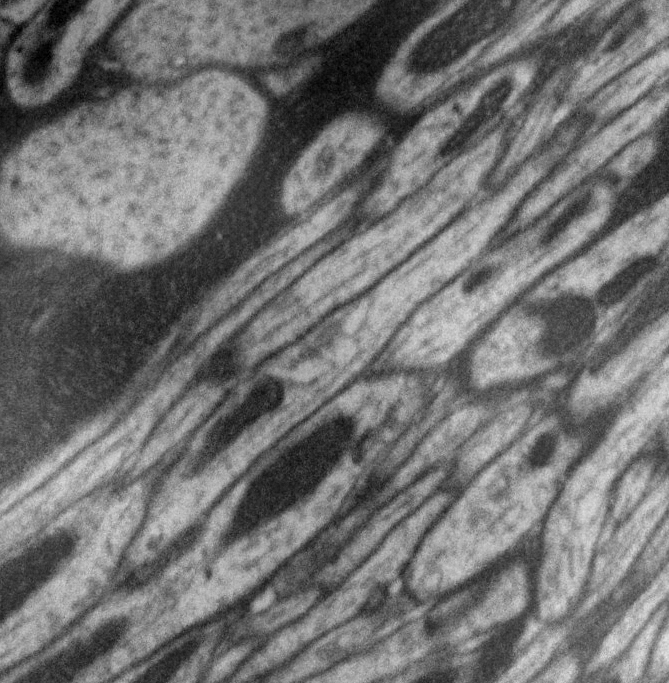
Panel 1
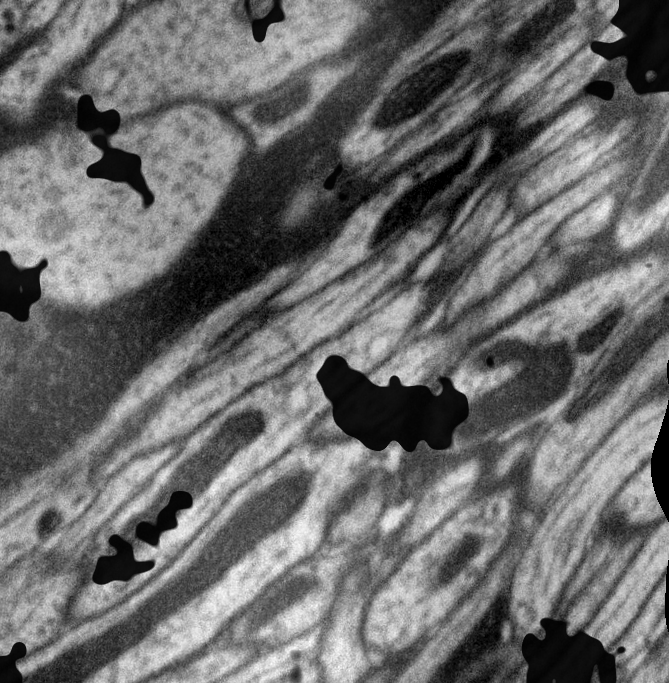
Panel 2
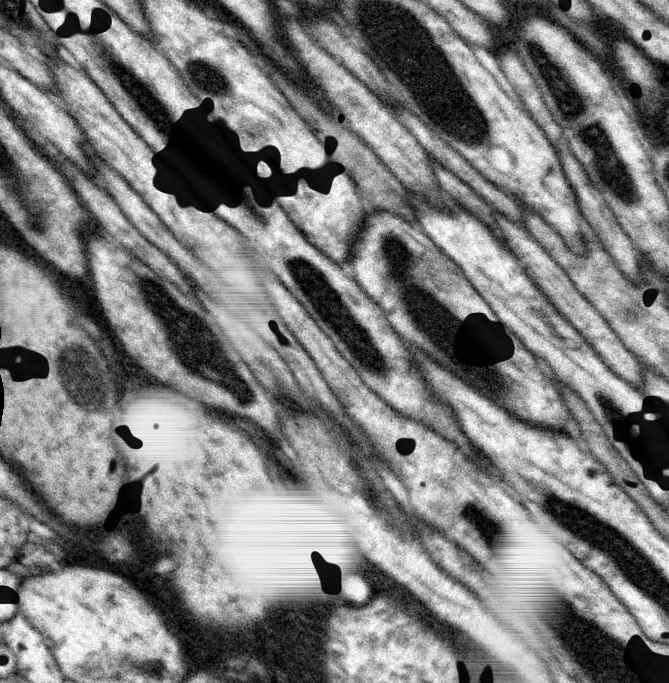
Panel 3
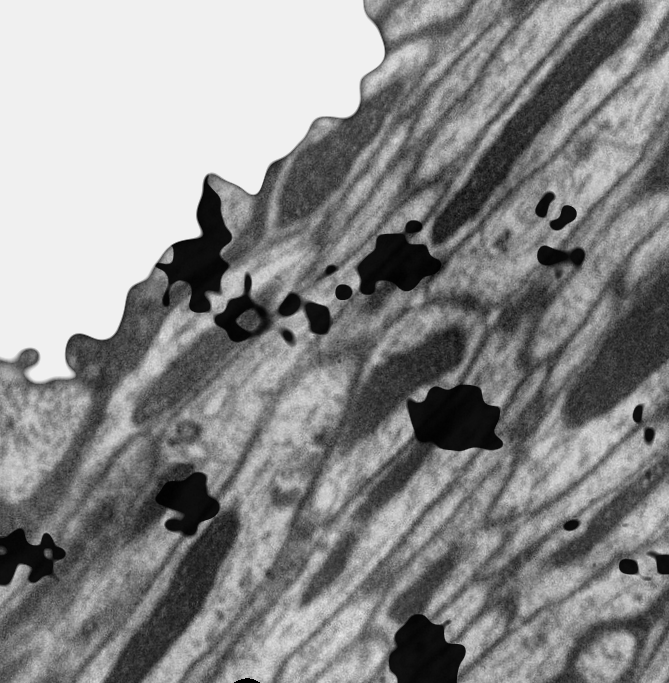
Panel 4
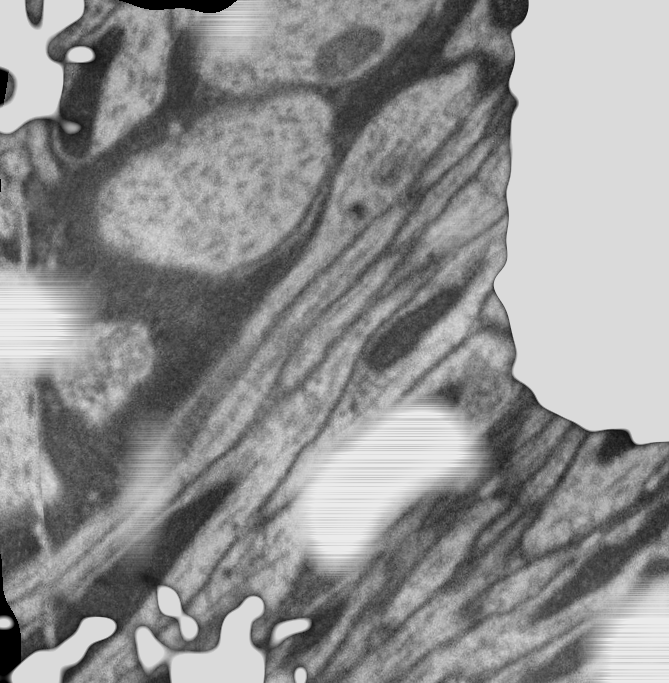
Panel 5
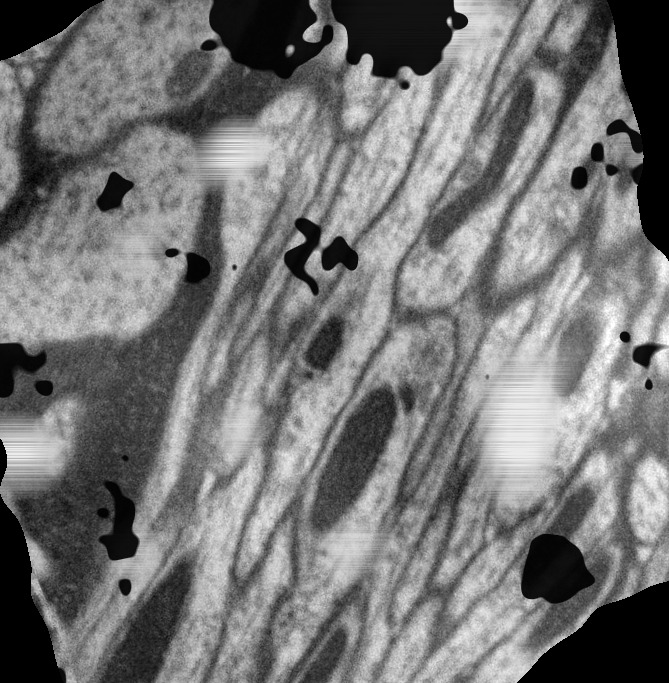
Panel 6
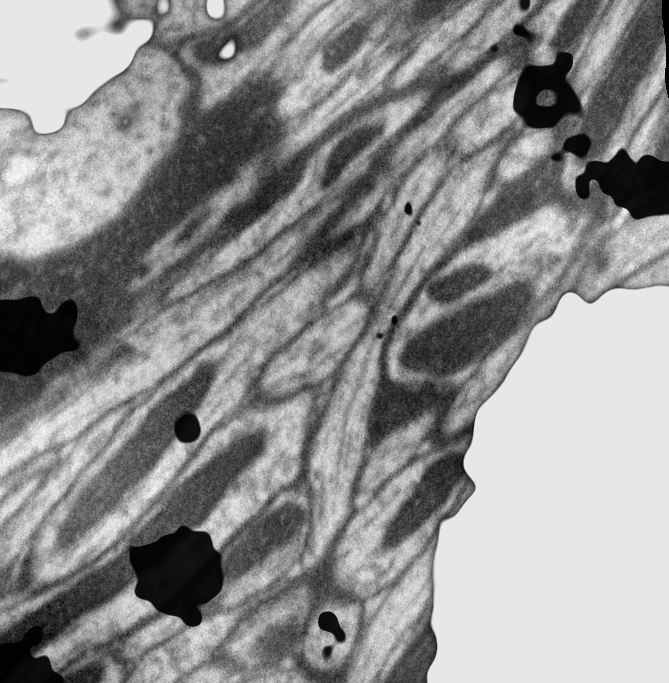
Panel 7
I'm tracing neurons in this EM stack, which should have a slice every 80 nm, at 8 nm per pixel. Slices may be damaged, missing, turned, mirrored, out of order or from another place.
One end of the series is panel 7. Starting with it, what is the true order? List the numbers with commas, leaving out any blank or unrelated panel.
7, 2, 1, 6, 5, 3, 4

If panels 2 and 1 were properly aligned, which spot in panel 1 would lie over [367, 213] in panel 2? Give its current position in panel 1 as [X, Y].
[384, 175]

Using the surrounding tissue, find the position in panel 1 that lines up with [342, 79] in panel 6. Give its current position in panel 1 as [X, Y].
[438, 100]

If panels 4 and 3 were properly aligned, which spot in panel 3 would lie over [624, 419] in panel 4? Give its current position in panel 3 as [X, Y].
[474, 68]

